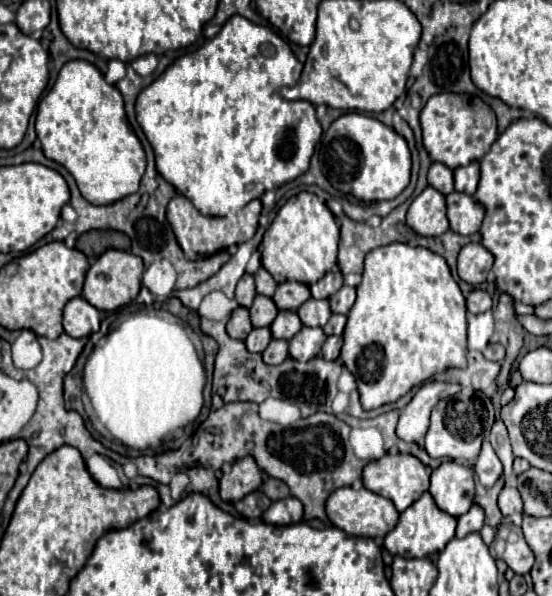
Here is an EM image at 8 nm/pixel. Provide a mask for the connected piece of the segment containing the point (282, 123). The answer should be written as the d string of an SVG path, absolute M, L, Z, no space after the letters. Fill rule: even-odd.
M232 16L212 40L208 40L198 50L180 56L148 88L144 88L140 92L140 96L138 96L138 100L136 100L136 116L138 116L138 122L140 122L148 142L154 148L158 172L164 176L164 180L168 180L180 194L184 194L206 216L234 214L240 208L244 208L248 202L260 198L264 192L274 190L274 188L282 186L284 182L290 182L290 180L298 178L300 174L304 174L308 170L314 146L322 136L322 126L320 126L320 122L316 118L316 110L314 110L314 106L310 102L306 102L306 100L284 100L280 96L280 90L284 86L294 86L296 84L296 80L300 78L300 72L302 72L302 64L296 60L296 56L292 54L290 46L286 44L286 40L282 40L272 28L258 26L258 24L250 22L244 16Z

